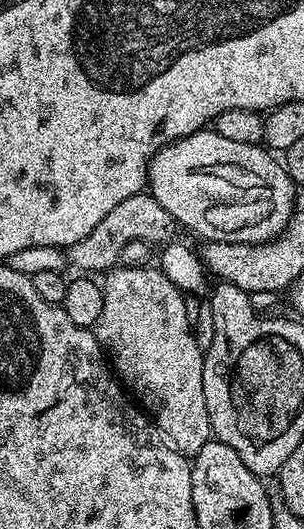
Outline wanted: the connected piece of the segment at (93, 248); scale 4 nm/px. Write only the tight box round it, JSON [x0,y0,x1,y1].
[65,193,177,273]

